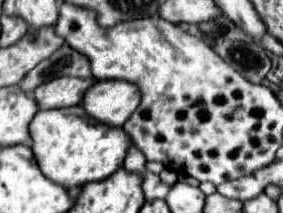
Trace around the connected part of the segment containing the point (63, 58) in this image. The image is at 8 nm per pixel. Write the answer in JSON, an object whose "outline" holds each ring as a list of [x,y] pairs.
{"outline":[[[64,45],[50,59],[42,61],[42,65],[36,65],[30,71],[30,75],[24,77],[20,87],[22,87],[24,93],[32,93],[40,83],[56,79],[56,77],[62,77],[62,75],[92,77],[90,61],[82,53],[76,53],[76,49],[72,49],[70,45]]]}

